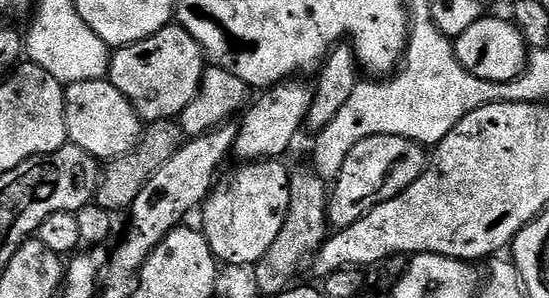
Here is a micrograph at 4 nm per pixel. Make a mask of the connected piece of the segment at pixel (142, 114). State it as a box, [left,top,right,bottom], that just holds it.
[107,22,205,120]

